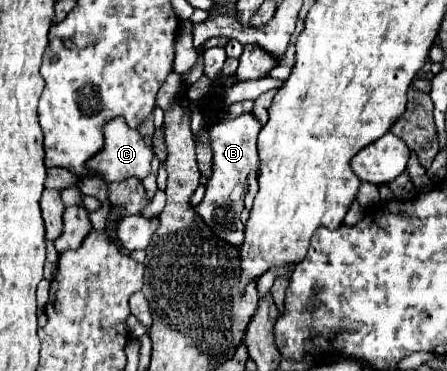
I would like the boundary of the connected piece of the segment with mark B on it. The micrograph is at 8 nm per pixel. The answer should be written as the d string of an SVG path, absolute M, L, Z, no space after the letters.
M239 115L237 119L223 121L211 125L211 147L213 147L213 175L207 183L205 199L193 209L207 225L227 241L229 245L241 245L243 241L243 223L239 221L239 213L243 207L243 197L247 193L247 175L259 169L257 155L257 135L261 131L261 123L251 115Z

